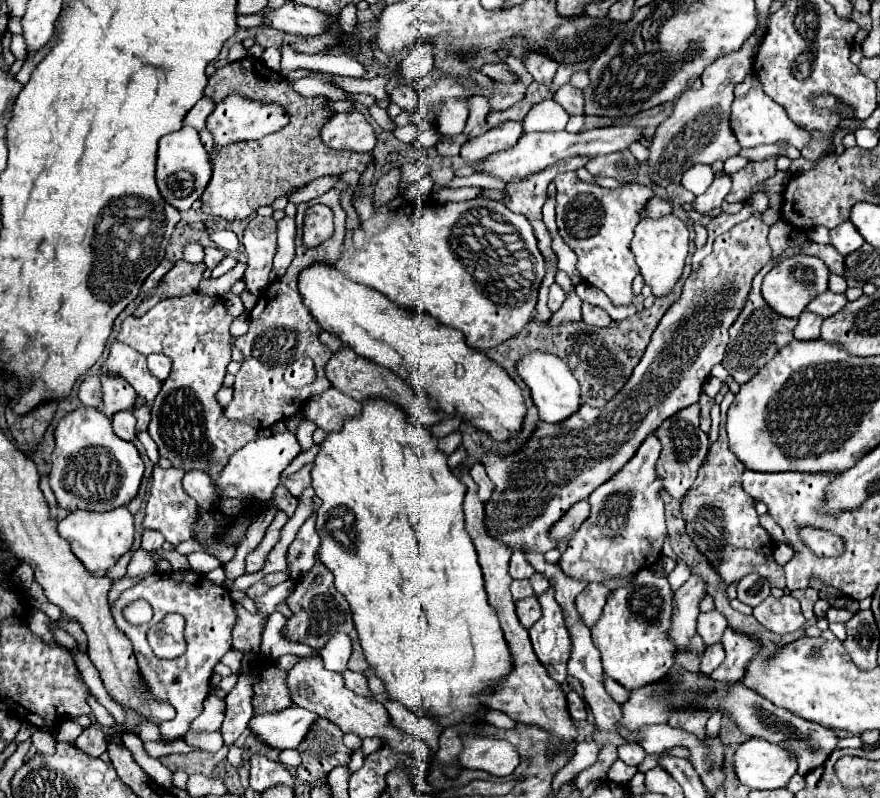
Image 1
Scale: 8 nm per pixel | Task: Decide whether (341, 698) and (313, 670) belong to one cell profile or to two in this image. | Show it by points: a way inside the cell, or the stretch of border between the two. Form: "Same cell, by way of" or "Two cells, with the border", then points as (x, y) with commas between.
Same cell, by way of (330, 686)

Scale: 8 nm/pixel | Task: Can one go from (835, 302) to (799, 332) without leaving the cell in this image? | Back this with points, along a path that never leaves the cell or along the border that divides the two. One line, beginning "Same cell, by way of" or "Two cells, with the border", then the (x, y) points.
Two cells, with the border (805, 311), (810, 311), (819, 314), (820, 316), (823, 316), (825, 319)

